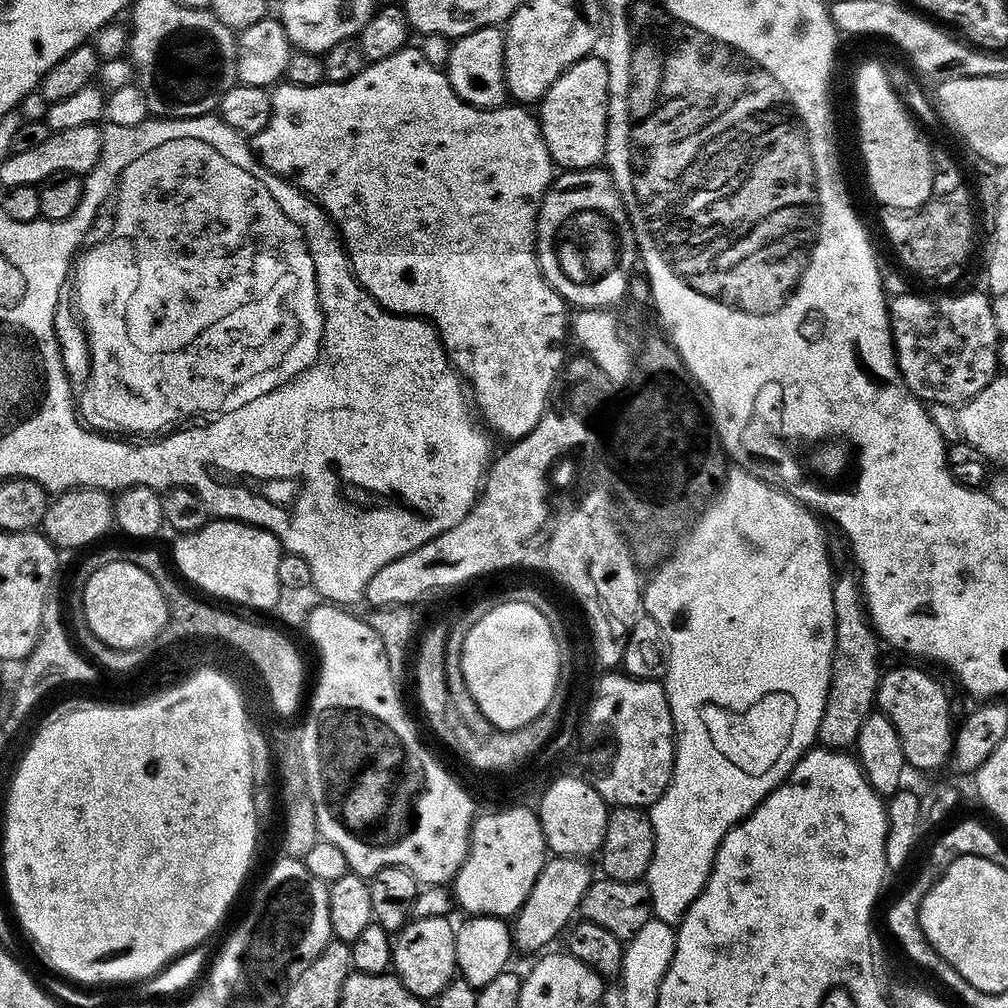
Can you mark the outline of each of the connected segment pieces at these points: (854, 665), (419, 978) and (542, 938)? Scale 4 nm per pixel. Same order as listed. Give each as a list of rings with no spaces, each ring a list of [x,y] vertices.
[[[842,576],[833,579],[835,648],[831,658],[831,680],[822,722],[819,723],[817,741],[821,747],[832,751],[847,751],[856,742],[862,722],[874,710],[877,683],[882,675],[878,668],[879,637],[871,625],[864,606],[863,592],[854,577]]]
[[[447,916],[442,918],[415,918],[395,933],[392,946],[392,968],[396,979],[400,980],[406,990],[421,998],[435,998],[440,991],[451,984],[456,971],[454,938],[456,930],[453,921]]]
[[[552,856],[545,859],[526,902],[514,917],[512,938],[517,953],[536,951],[539,953],[541,950],[547,949],[549,947],[547,944],[560,931],[561,935],[573,923],[574,917],[580,911],[582,898],[594,879],[594,873],[588,864],[591,863],[575,856]]]

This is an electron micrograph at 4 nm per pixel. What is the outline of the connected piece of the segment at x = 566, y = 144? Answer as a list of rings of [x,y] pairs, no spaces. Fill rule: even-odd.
[[[593,54],[577,60],[550,86],[550,90],[538,102],[540,133],[546,142],[546,150],[552,156],[553,165],[564,170],[595,168],[604,160],[604,147],[608,137],[608,62]]]

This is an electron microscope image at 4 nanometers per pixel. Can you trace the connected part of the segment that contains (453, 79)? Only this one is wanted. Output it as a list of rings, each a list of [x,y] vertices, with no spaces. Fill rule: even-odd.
[[[499,27],[474,30],[465,36],[455,37],[452,40],[446,71],[450,86],[454,86],[454,94],[458,94],[458,98],[462,98],[467,104],[472,104],[476,108],[502,108],[509,103],[506,66],[504,65],[504,32]]]

